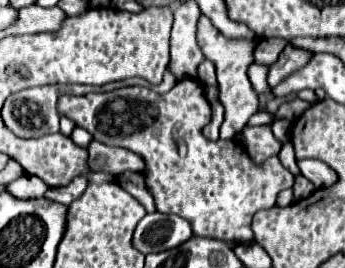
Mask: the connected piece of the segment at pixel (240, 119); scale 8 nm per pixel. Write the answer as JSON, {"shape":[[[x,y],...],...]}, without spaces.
{"shape":[[[201,16],[199,20],[199,30],[197,30],[197,42],[205,54],[207,60],[211,60],[217,68],[217,84],[221,90],[221,104],[225,106],[225,120],[221,124],[221,140],[231,140],[241,126],[247,124],[247,120],[255,114],[255,108],[259,108],[259,98],[257,92],[253,90],[249,78],[247,78],[247,68],[253,62],[253,48],[255,44],[247,40],[227,40],[207,16]]]}

